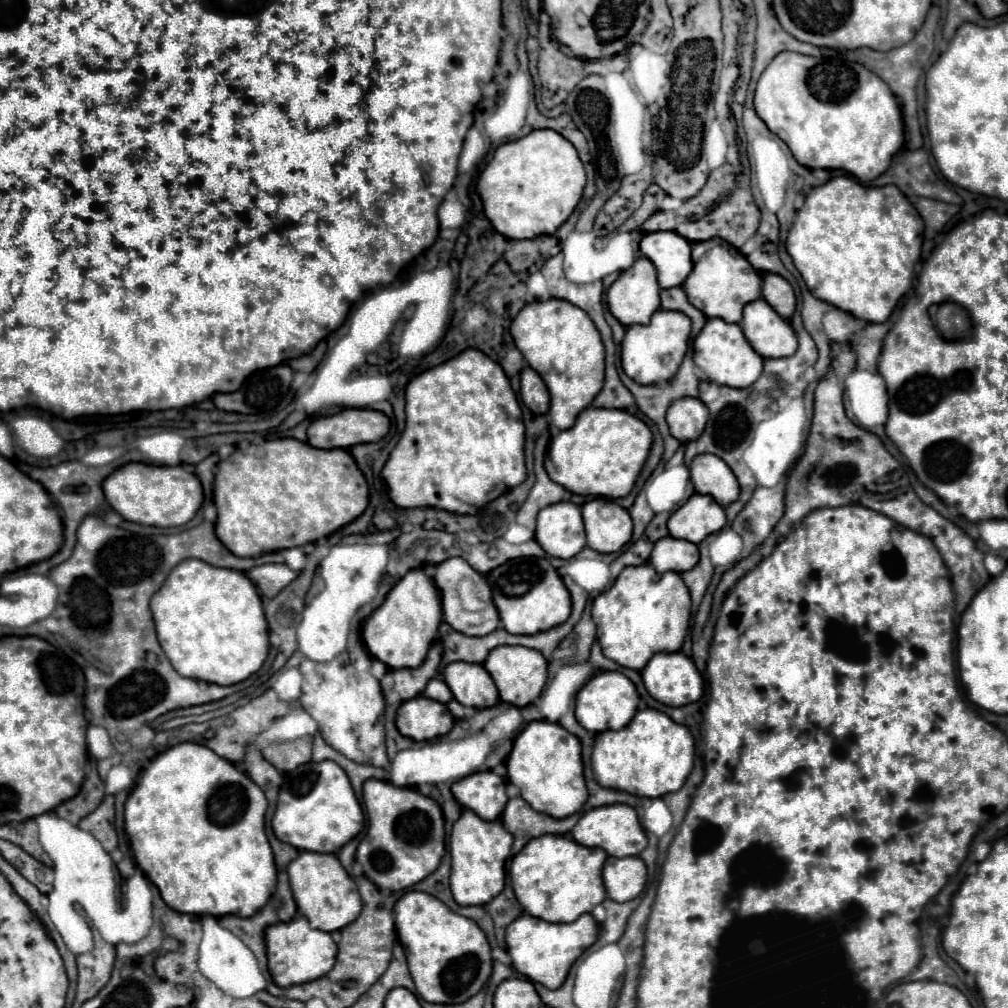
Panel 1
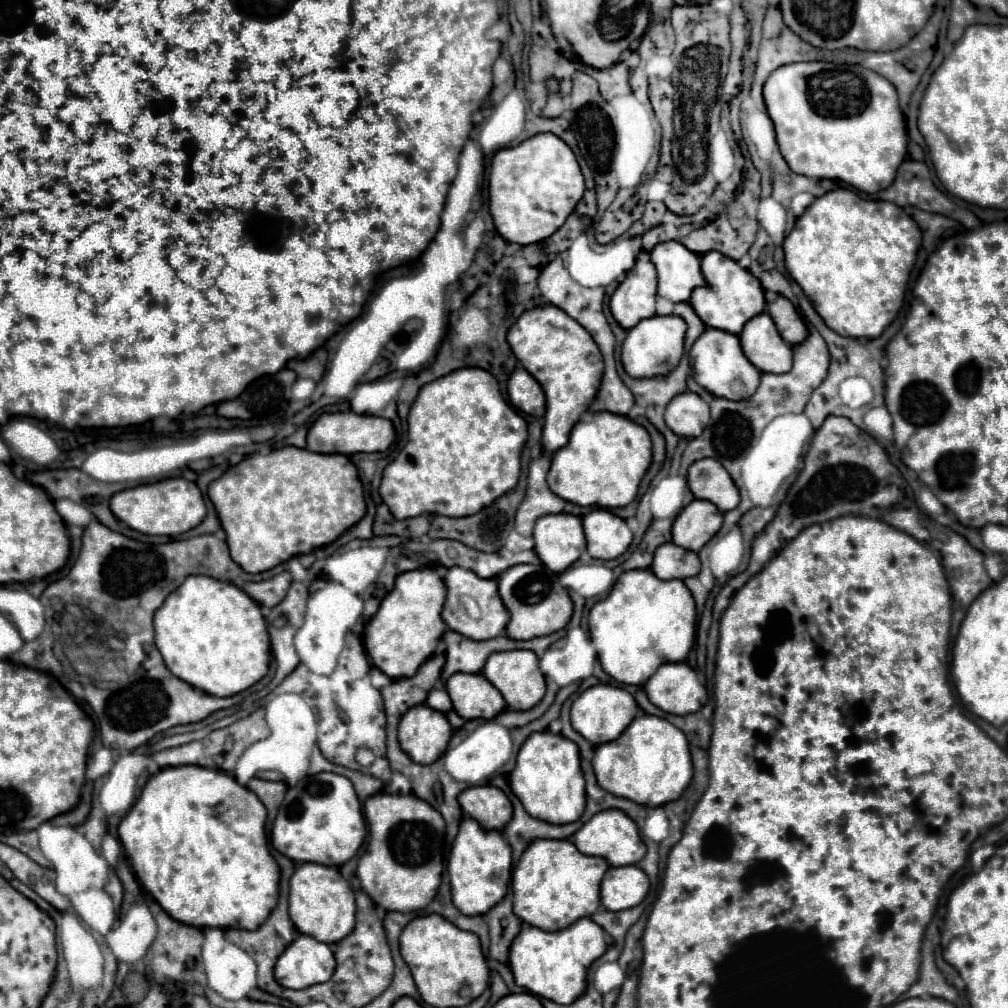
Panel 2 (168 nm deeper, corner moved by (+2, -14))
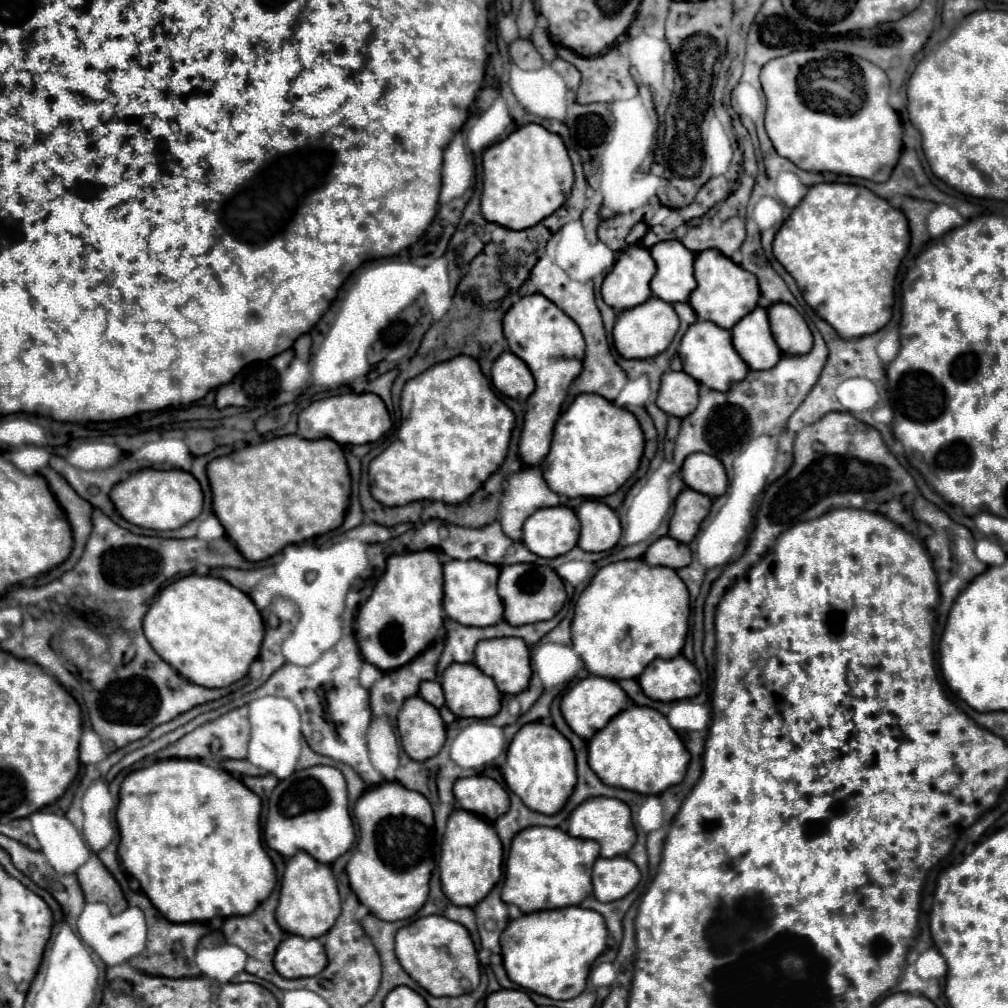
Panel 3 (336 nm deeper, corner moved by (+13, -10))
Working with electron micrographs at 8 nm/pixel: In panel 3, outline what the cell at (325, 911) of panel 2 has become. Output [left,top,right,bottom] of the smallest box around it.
[276,851,340,939]

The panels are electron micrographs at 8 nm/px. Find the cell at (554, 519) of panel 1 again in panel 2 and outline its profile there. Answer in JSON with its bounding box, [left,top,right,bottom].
[533,513,585,573]

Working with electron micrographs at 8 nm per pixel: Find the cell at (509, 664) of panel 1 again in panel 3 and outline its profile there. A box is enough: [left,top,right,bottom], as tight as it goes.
[474,637,530,695]

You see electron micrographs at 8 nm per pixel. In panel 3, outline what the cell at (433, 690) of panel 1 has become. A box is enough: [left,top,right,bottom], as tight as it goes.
[418,681,444,707]

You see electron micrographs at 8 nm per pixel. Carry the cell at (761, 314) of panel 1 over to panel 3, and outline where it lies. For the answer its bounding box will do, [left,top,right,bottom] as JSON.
[732,307,782,369]

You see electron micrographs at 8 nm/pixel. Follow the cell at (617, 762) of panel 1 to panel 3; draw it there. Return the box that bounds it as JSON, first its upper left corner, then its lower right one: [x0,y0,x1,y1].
[588,705,690,795]

